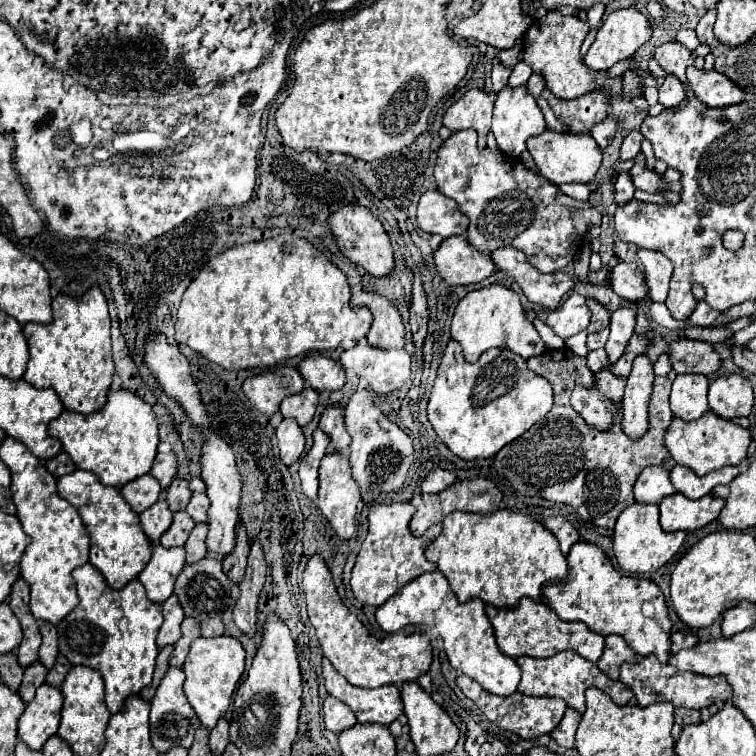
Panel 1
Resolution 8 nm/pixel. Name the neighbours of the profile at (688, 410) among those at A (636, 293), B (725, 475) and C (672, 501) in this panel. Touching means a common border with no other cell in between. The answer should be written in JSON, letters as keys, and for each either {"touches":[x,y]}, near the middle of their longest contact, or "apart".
{"A":"apart","B":"apart","C":"apart"}

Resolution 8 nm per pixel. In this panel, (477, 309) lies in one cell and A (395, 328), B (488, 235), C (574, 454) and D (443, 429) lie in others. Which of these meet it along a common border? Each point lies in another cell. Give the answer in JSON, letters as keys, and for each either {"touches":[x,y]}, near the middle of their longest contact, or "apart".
{"A":"apart","B":"apart","C":{"touches":[536,355]},"D":{"touches":[484,351]}}

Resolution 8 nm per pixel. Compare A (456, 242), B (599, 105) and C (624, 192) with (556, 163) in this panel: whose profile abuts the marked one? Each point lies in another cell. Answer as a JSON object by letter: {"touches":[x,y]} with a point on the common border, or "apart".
{"A":"apart","B":{"touches":[578,133]},"C":"apart"}

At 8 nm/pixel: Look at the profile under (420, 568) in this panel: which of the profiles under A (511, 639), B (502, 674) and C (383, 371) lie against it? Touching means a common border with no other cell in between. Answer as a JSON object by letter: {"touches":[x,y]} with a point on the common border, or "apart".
{"A":"apart","B":{"touches":[404,585]},"C":"apart"}

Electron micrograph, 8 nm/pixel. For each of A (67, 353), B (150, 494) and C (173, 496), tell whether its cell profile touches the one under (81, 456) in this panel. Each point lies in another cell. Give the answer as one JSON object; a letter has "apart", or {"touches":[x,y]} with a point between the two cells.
{"A":{"touches":[93,411]},"B":{"touches":[134,479]},"C":"apart"}

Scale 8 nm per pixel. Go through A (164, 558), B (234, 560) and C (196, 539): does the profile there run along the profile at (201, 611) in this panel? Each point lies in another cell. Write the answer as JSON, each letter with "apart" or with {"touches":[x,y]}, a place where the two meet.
{"A":{"touches":[177,577]},"B":{"touches":[224,572]},"C":{"touches":[197,561]}}

